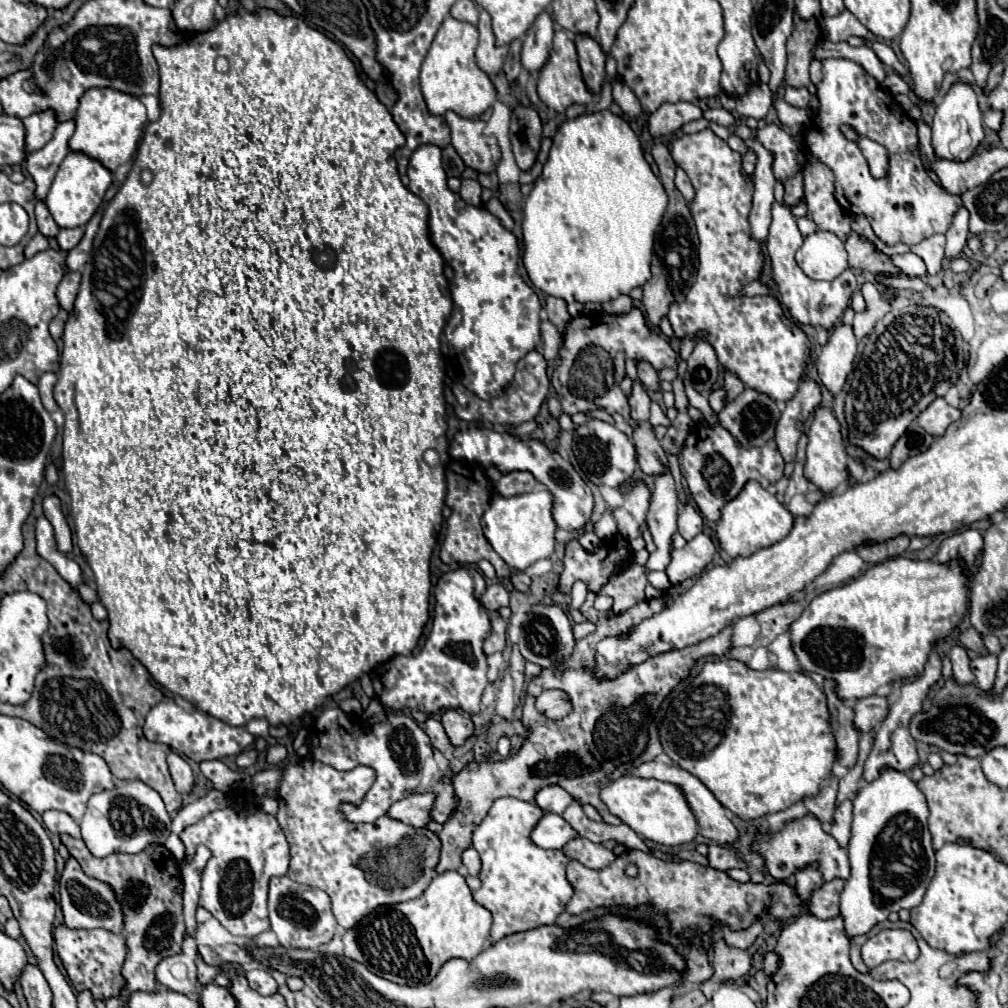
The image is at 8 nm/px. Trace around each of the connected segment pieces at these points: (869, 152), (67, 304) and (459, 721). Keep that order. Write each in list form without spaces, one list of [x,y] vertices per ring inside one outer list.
[[[842,126],[842,134],[848,140],[852,140],[852,142],[856,142],[860,146],[862,154],[866,156],[866,160],[870,164],[870,172],[872,172],[874,178],[880,178],[880,176],[886,174],[886,170],[888,170],[888,156],[886,156],[886,150],[882,146],[878,146],[870,138],[864,138],[864,136],[856,134],[856,130],[852,130],[852,126]]]
[[[70,272],[70,274],[64,274],[58,290],[56,290],[56,298],[58,298],[58,304],[64,308],[64,310],[72,310],[74,306],[74,300],[76,300],[76,294],[78,294],[78,286],[80,286],[80,272]]]
[[[446,710],[442,714],[442,726],[448,734],[448,740],[452,746],[462,746],[466,742],[466,738],[472,734],[474,724],[470,720],[470,716],[460,714],[456,710]]]

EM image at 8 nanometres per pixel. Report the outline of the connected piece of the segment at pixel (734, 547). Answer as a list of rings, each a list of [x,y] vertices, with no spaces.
[[[748,480],[744,490],[730,502],[726,502],[720,510],[720,520],[716,522],[714,534],[722,550],[728,556],[752,556],[754,552],[768,548],[788,536],[794,524],[794,516],[776,500],[774,494],[764,490],[756,480]]]

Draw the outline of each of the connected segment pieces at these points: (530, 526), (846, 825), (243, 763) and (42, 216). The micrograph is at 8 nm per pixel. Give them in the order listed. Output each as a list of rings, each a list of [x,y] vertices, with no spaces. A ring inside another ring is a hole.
[[[548,490],[520,494],[512,498],[494,496],[490,508],[482,516],[482,530],[494,552],[512,568],[526,570],[530,564],[550,558],[554,552],[554,530],[556,522],[552,518],[552,494]]]
[[[844,800],[836,806],[832,830],[830,830],[830,834],[836,838],[836,842],[842,848],[846,848],[850,840],[850,822],[852,822],[852,800]]]
[[[249,748],[236,757],[236,764],[239,769],[247,768],[256,762],[258,756],[258,751],[253,748]]]
[[[36,202],[36,222],[38,222],[38,230],[46,236],[46,238],[56,238],[56,234],[60,232],[58,224],[54,222],[54,218],[50,216],[48,208],[44,202]]]

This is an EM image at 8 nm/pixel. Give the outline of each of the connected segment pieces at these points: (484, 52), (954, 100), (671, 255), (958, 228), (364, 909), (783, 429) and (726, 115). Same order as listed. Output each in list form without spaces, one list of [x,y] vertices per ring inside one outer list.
[[[486,10],[480,12],[480,22],[478,22],[478,32],[480,32],[480,44],[476,48],[476,64],[482,72],[486,74],[498,74],[502,72],[504,58],[508,56],[508,46],[496,46],[494,44],[494,34],[490,26],[490,14]]]
[[[954,82],[952,88],[948,90],[948,94],[944,96],[944,100],[938,104],[936,114],[934,114],[934,122],[932,122],[932,146],[934,146],[936,156],[940,156],[940,158],[952,158],[950,144],[952,144],[952,140],[956,140],[960,136],[960,122],[962,120],[968,122],[968,134],[972,138],[972,144],[968,148],[964,148],[956,156],[958,160],[966,160],[966,158],[970,158],[974,154],[976,146],[984,138],[984,128],[982,128],[982,112],[978,108],[978,98],[976,98],[974,88],[970,84],[964,84],[964,82]]]
[[[654,144],[652,148],[652,156],[658,164],[660,170],[660,180],[668,192],[668,208],[666,214],[662,218],[660,224],[660,232],[656,234],[654,240],[654,256],[652,256],[652,278],[642,286],[644,290],[644,298],[642,298],[642,306],[646,310],[646,318],[652,326],[660,326],[662,318],[668,316],[668,308],[672,306],[672,302],[682,302],[692,286],[692,282],[696,280],[696,270],[698,270],[698,234],[696,234],[696,226],[692,222],[692,214],[690,208],[684,200],[684,196],[678,192],[678,188],[674,186],[674,174],[676,174],[676,162],[672,160],[672,154],[668,150],[668,146],[664,144]]]
[[[962,206],[960,210],[956,210],[952,226],[948,228],[946,234],[946,258],[952,260],[958,254],[962,254],[962,248],[966,246],[966,238],[968,238],[968,210]]]
[[[314,758],[288,760],[284,764],[284,774],[278,786],[280,808],[276,820],[284,830],[290,844],[290,872],[288,876],[294,882],[316,886],[324,890],[332,900],[332,912],[342,928],[352,928],[360,918],[372,912],[380,904],[396,904],[422,894],[430,878],[434,876],[434,866],[438,864],[440,840],[434,832],[426,828],[410,828],[392,818],[378,818],[372,824],[352,824],[346,822],[338,812],[340,802],[360,802],[368,788],[372,786],[376,774],[368,766],[358,766],[350,772],[338,772],[328,764],[322,764]]]
[[[800,380],[798,392],[788,402],[776,426],[776,444],[780,454],[784,456],[784,462],[792,462],[796,458],[796,444],[802,436],[804,420],[814,412],[820,400],[822,400],[820,384],[814,380]]]
[[[710,108],[710,110],[704,112],[704,118],[708,118],[710,122],[716,122],[716,124],[722,124],[722,126],[726,126],[726,128],[736,126],[736,120],[734,120],[732,112],[728,112],[728,110],[724,110],[724,108],[716,108],[716,110]]]

